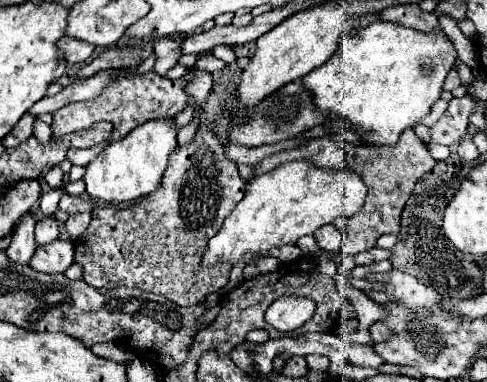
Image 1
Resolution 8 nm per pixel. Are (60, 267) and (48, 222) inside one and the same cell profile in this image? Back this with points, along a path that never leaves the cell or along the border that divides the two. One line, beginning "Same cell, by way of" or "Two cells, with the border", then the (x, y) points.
Two cells, with the border (38, 246), (53, 244), (53, 241), (56, 241), (58, 238)

